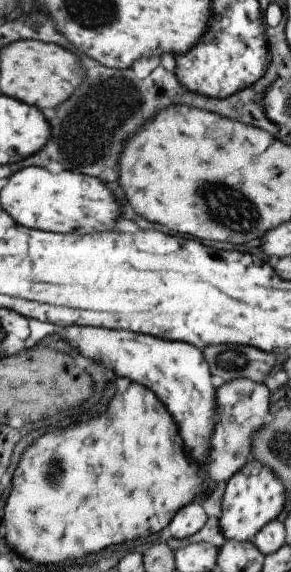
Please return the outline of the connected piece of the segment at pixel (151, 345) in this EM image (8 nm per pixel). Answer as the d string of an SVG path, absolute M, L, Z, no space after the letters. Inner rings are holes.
M69 327L65 329L63 341L79 351L80 357L101 361L107 365L105 368L111 369L117 376L147 385L147 389L151 389L157 399L161 399L177 423L187 459L193 463L205 463L209 453L209 437L215 423L216 389L211 385L211 373L201 351L181 341L167 341L151 335L137 335L131 331L109 331L95 327Z

